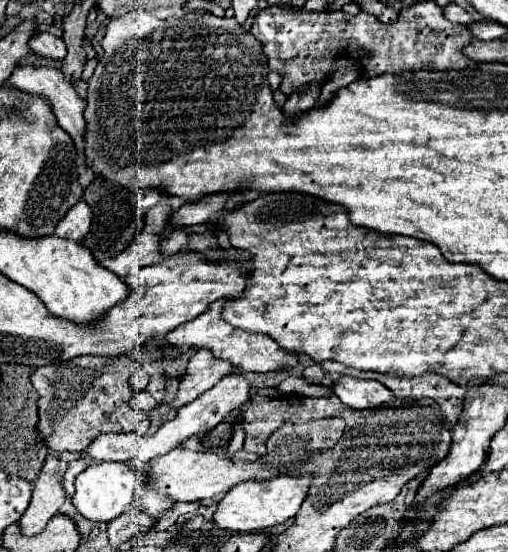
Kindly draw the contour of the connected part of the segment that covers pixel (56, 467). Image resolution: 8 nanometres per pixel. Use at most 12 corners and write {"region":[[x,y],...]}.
{"region":[[49,452],[33,482],[29,508],[19,520],[23,534],[45,530],[67,494],[69,468]]}

